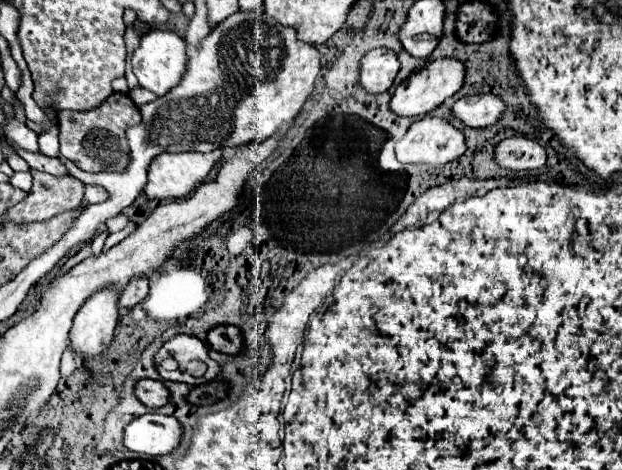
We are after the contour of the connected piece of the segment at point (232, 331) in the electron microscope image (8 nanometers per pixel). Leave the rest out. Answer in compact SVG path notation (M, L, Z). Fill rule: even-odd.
M216 326L208 330L206 334L206 344L212 350L218 350L222 354L238 354L242 348L242 336L236 326Z

